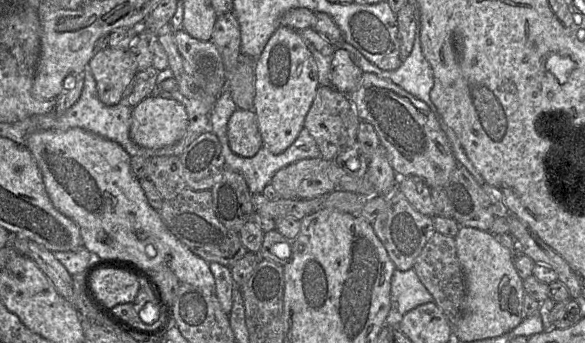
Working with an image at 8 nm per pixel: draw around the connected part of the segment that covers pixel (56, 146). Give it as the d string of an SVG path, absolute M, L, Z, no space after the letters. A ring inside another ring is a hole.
M70 128L35 131L28 135L24 145L41 171L53 206L78 225L82 245L91 254L128 259L149 271L169 267L181 283L215 292L215 278L209 263L195 255L167 229L159 212L149 205L139 180L131 170L131 156L118 143L81 128Z

